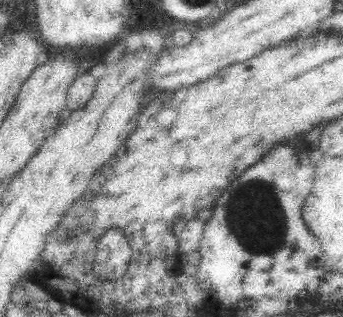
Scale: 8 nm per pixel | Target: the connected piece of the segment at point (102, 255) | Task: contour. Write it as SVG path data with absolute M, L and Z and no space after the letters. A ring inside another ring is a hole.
M110 229L97 245L93 273L100 281L117 280L128 272L132 261L132 251L120 229Z

